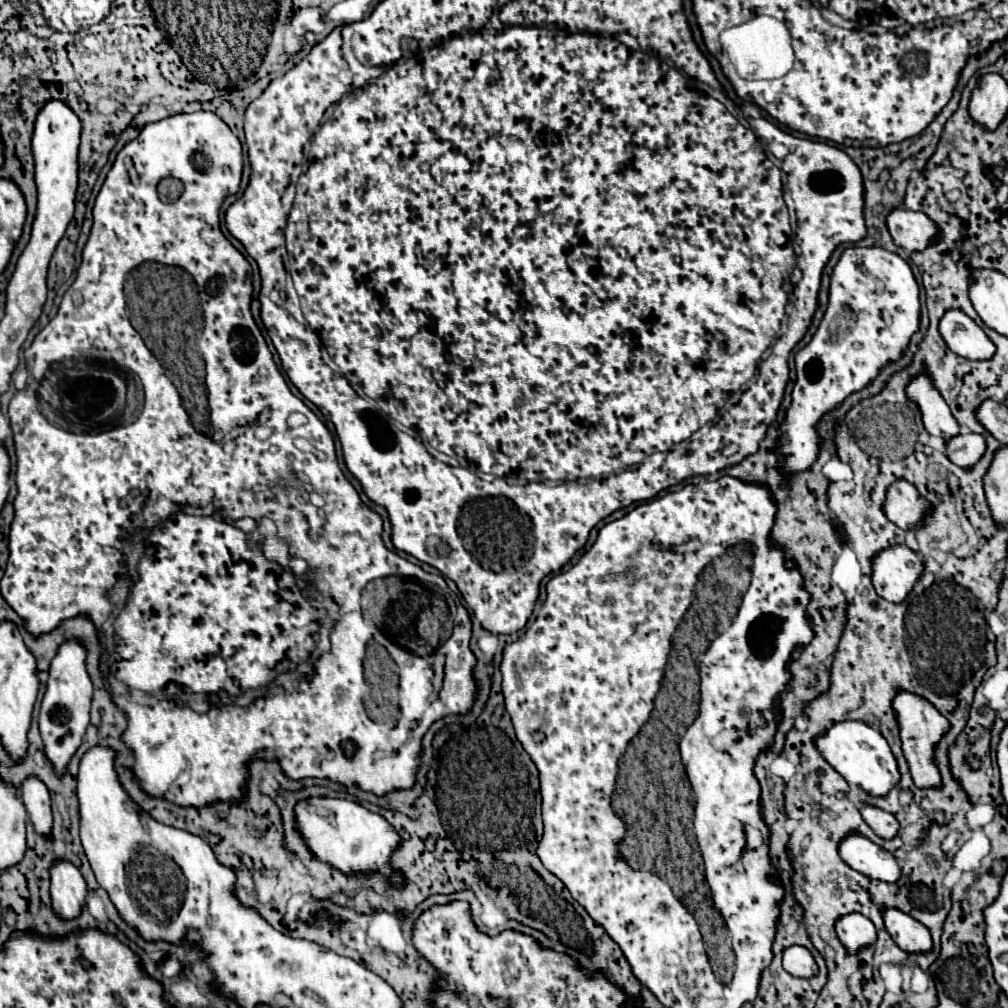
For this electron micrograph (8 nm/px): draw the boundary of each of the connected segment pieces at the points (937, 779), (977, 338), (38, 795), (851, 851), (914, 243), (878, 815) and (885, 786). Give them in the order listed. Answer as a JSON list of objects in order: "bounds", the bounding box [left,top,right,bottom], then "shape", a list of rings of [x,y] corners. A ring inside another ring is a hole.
[{"bounds":[893,693,951,789],"shape":[[[897,693],[893,701],[899,729],[901,729],[901,741],[903,741],[903,755],[909,763],[911,777],[919,789],[931,789],[941,787],[941,773],[935,765],[935,745],[941,741],[941,737],[951,729],[951,723],[929,703],[923,701],[923,697],[915,697],[913,693]]]},{"bounds":[939,309,997,361],"shape":[[[951,309],[943,315],[939,331],[947,341],[949,349],[965,359],[987,361],[997,351],[985,331],[959,309]]]},{"bounds":[21,777,53,839],"shape":[[[29,777],[25,779],[21,787],[23,805],[29,815],[29,821],[33,823],[35,831],[47,839],[51,839],[51,827],[53,827],[53,815],[51,815],[51,797],[47,787],[37,779]]]},{"bounds":[839,835,901,883],"shape":[[[859,835],[845,837],[839,845],[839,855],[851,869],[871,879],[895,883],[901,877],[897,859],[889,851],[877,847],[873,841],[865,837]]]},{"bounds":[887,209,939,253],"shape":[[[895,209],[895,213],[887,217],[887,227],[895,245],[909,253],[923,251],[939,241],[939,227],[921,211]]]},{"bounds":[861,805,899,839],"shape":[[[867,805],[865,809],[861,809],[861,815],[863,815],[865,823],[867,823],[881,839],[893,839],[893,837],[897,835],[897,831],[899,831],[897,819],[895,819],[891,813],[883,811],[883,809],[869,807],[869,805]]]},{"bounds":[815,721,901,797],"shape":[[[841,721],[835,727],[827,729],[823,737],[817,737],[815,743],[821,755],[833,765],[837,773],[845,777],[849,785],[857,785],[873,797],[885,797],[901,779],[901,773],[889,743],[877,729],[865,725],[863,721]]]}]

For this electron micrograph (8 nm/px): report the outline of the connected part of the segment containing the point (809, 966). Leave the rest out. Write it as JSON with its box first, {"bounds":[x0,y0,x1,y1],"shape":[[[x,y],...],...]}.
{"bounds":[782,945,819,979],"shape":[[[791,945],[783,953],[782,966],[793,977],[803,977],[803,979],[815,977],[819,973],[815,957],[811,955],[811,951],[807,947],[801,947],[801,945]]]}

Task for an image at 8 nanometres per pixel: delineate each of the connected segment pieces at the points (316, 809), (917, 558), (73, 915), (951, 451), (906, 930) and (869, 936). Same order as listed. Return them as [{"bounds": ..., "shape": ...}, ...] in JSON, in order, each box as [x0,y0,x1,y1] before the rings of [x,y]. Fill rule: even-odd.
[{"bounds":[297,797,403,885],"shape":[[[313,797],[297,805],[297,829],[303,833],[309,849],[317,859],[329,863],[341,873],[369,873],[381,871],[395,885],[403,885],[403,877],[389,867],[389,855],[399,843],[399,835],[377,813],[371,813],[359,803],[347,799]]]},{"bounds":[873,545,925,603],"shape":[[[895,545],[895,549],[885,549],[875,557],[873,587],[883,599],[903,603],[923,571],[925,565],[919,553],[911,551],[907,545]]]},{"bounds":[51,861,87,919],"shape":[[[67,861],[51,867],[51,909],[61,919],[77,919],[85,907],[87,887],[79,869]]]},{"bounds":[947,433,987,467],"shape":[[[967,433],[967,435],[953,437],[947,443],[947,457],[959,467],[971,467],[983,457],[985,449],[987,449],[987,443],[983,435]]]},{"bounds":[883,909,933,953],"shape":[[[897,909],[883,911],[885,927],[893,941],[907,953],[929,953],[933,947],[931,933],[925,925],[919,925],[913,917],[899,913]]]},{"bounds":[835,913,877,955],"shape":[[[849,913],[847,917],[841,917],[835,925],[835,931],[839,941],[851,955],[859,953],[863,947],[873,945],[877,939],[875,925],[859,913]]]}]

